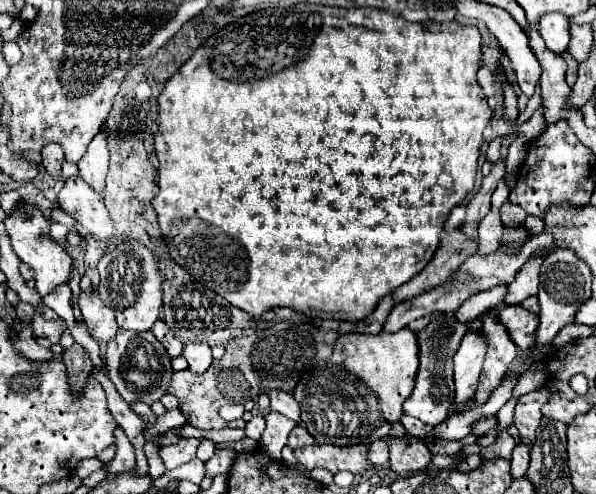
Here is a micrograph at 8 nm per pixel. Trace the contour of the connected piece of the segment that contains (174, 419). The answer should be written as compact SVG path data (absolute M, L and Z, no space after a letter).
M179 408L168 410L163 416L158 417L154 426L147 427L145 439L150 442L154 436L173 427L178 427L185 422L186 419Z

